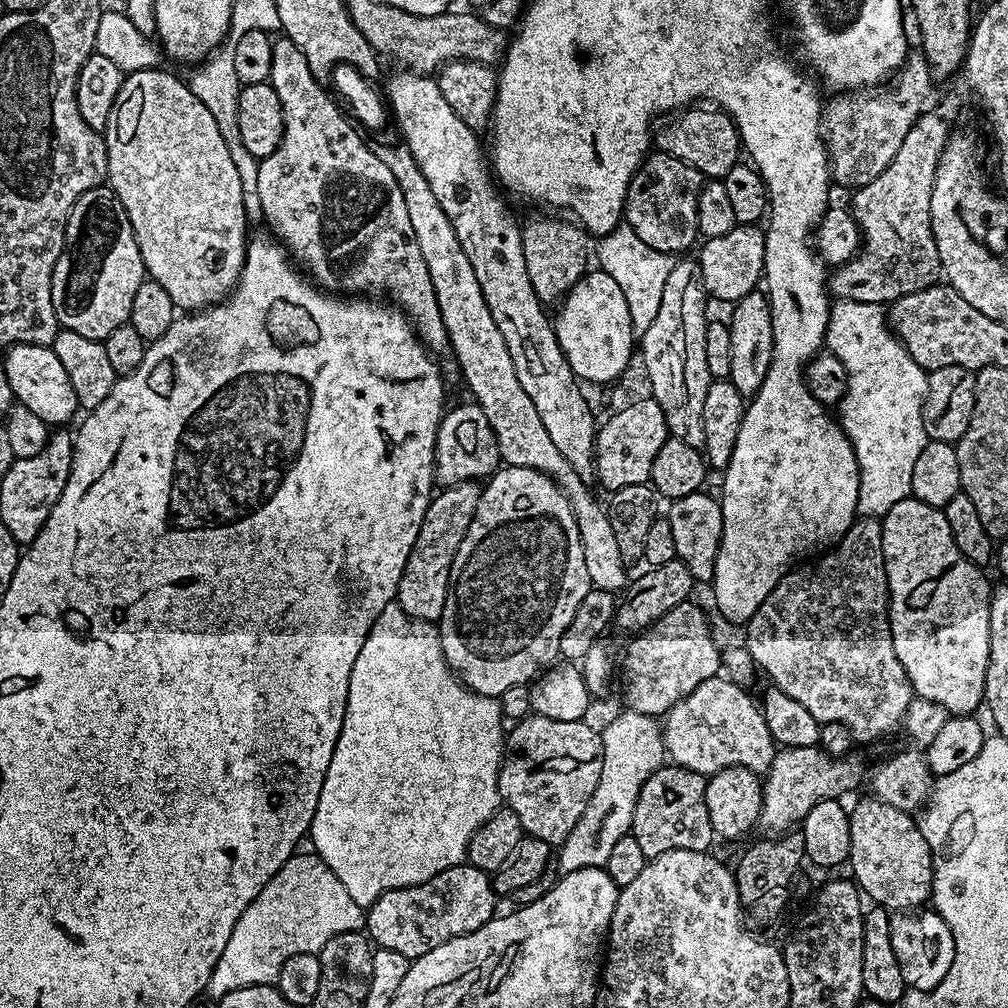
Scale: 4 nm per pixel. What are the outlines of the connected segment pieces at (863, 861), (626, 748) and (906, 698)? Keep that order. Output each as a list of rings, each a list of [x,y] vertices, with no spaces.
[[[875,798],[860,800],[851,805],[848,813],[850,822],[851,879],[858,885],[865,897],[872,899],[873,905],[889,910],[916,910],[929,903],[932,895],[932,851],[922,838],[919,823],[909,813],[898,810],[886,802]]]
[[[627,710],[621,712],[621,716],[614,717],[605,728],[602,728],[602,778],[595,787],[594,794],[591,795],[577,825],[559,847],[556,866],[561,875],[578,869],[603,868],[618,839],[629,835],[631,831],[634,806],[646,778],[650,778],[650,774],[654,774],[665,763],[664,738],[657,717]]]
[[[875,516],[853,520],[848,533],[841,540],[836,541],[831,550],[817,555],[811,562],[787,572],[778,582],[778,586],[774,586],[774,590],[770,590],[766,602],[762,602],[762,606],[758,606],[758,610],[746,624],[746,629],[748,628],[746,647],[754,658],[757,669],[763,675],[765,672],[772,679],[769,681],[775,687],[781,688],[790,698],[794,698],[794,702],[806,706],[806,710],[810,710],[810,714],[814,714],[814,718],[820,721],[821,725],[832,722],[845,723],[852,732],[853,741],[856,742],[876,740],[883,732],[892,732],[895,728],[897,731],[901,727],[905,710],[914,698],[910,678],[906,678],[906,670],[902,670],[902,662],[898,662],[898,654],[894,654],[892,645],[892,631],[888,621],[888,579],[884,569],[884,551],[882,550],[883,529],[883,523]]]

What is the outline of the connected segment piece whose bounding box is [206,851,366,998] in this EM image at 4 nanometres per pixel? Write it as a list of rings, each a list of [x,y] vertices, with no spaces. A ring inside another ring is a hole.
[[[303,852],[292,855],[278,874],[262,886],[258,898],[242,910],[242,918],[234,922],[230,942],[226,942],[226,950],[222,950],[222,958],[218,958],[214,974],[210,974],[207,995],[219,998],[246,986],[275,985],[286,958],[294,958],[294,954],[319,954],[334,934],[358,932],[365,927],[365,909],[350,898],[346,886],[338,882],[338,874],[320,856]]]

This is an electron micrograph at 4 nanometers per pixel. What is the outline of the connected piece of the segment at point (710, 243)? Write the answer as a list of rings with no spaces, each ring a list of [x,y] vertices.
[[[737,224],[718,238],[707,238],[699,245],[698,263],[704,291],[716,300],[741,300],[747,292],[761,283],[764,274],[764,233],[763,227],[755,224]]]

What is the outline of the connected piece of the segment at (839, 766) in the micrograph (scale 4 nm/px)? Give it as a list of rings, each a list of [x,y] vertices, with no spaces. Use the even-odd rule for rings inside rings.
[[[819,746],[815,748],[785,748],[781,747],[777,751],[771,768],[768,769],[762,780],[764,790],[764,801],[760,807],[760,819],[758,821],[759,831],[764,834],[787,834],[797,827],[806,814],[818,802],[823,800],[840,800],[844,798],[851,788],[856,788],[860,784],[860,779],[864,776],[864,764],[860,760],[853,758],[841,758],[839,756],[829,756]]]

